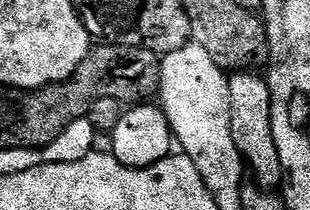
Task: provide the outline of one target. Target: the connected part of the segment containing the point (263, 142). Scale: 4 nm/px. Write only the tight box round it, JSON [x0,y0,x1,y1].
[229,72,282,192]

